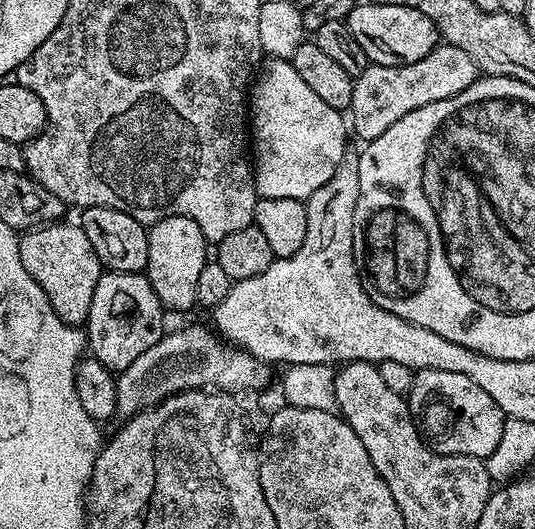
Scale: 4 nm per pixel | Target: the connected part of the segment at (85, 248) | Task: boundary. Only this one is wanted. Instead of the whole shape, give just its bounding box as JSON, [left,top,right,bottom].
[19,222,105,326]

